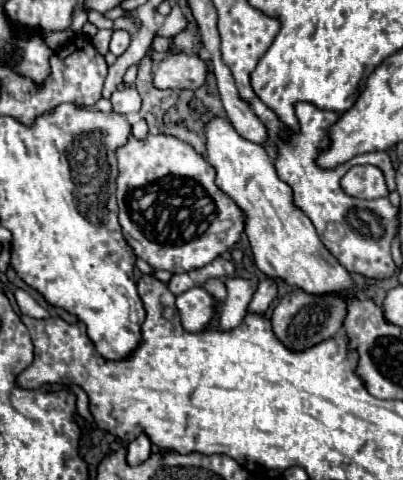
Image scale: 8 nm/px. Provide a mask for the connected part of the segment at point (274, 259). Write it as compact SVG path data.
M214 118L206 130L206 148L208 162L216 168L216 186L242 210L254 262L268 278L282 280L308 294L354 290L350 272L322 246L312 222L292 204L292 188L276 176L274 164L262 146L240 138L228 120Z

